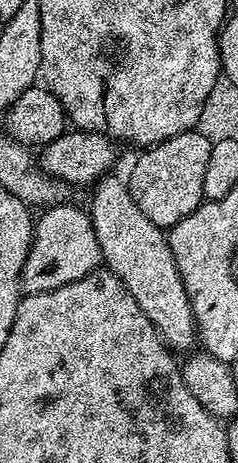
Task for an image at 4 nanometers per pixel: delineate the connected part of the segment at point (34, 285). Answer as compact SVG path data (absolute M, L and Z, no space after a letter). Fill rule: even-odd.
M72 202L54 204L50 208L43 209L35 217L32 245L26 254L26 262L20 271L20 283L23 291L28 294L58 290L58 286L66 286L70 282L78 282L78 278L86 278L86 274L97 271L101 264L98 234L94 234L92 219L88 216L87 211L83 207L75 208Z

